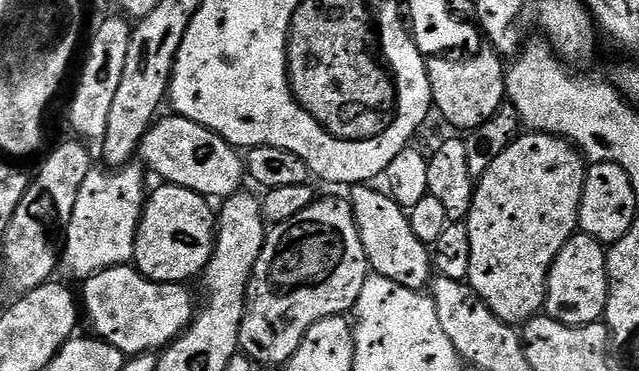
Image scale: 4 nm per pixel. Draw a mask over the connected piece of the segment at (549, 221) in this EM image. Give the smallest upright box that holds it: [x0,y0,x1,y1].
[465,133,587,325]

